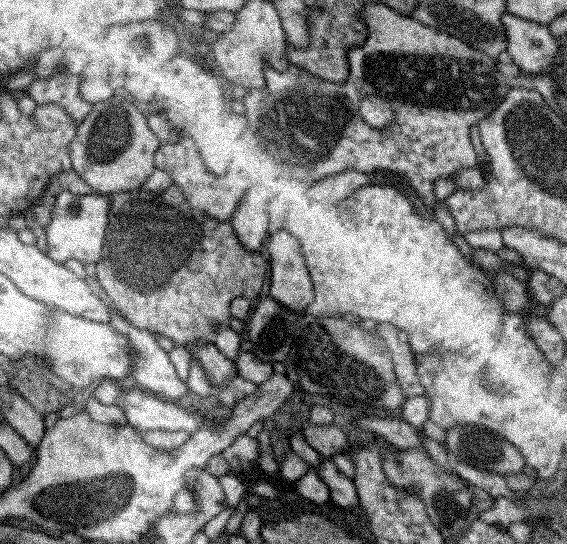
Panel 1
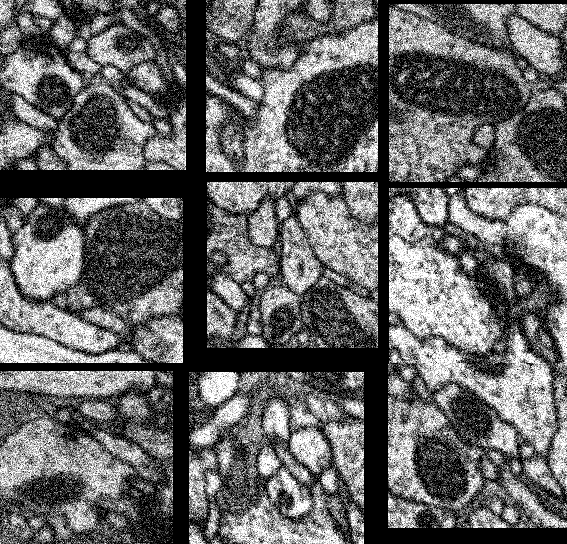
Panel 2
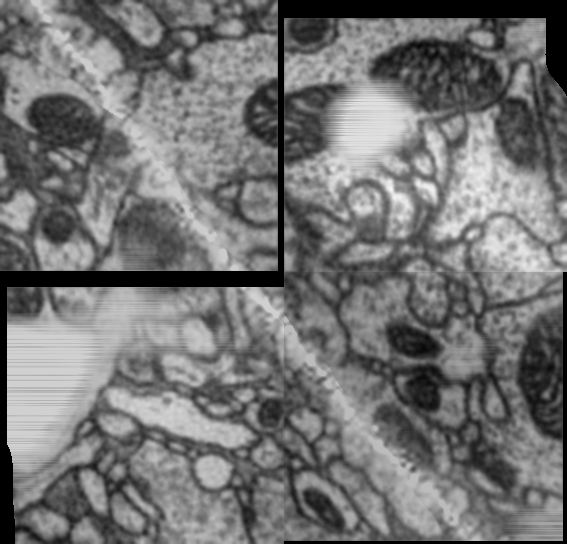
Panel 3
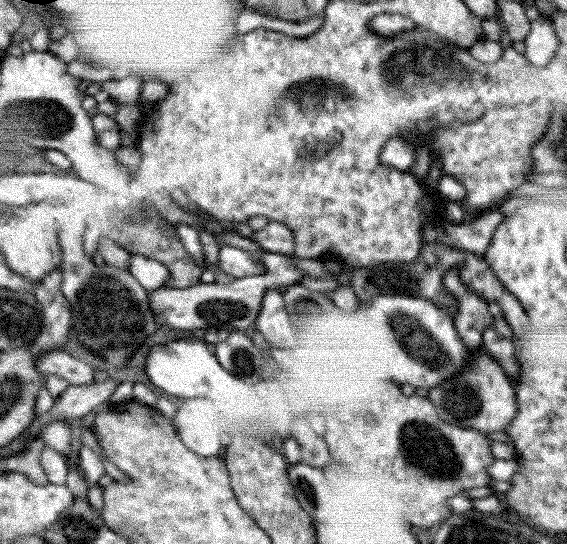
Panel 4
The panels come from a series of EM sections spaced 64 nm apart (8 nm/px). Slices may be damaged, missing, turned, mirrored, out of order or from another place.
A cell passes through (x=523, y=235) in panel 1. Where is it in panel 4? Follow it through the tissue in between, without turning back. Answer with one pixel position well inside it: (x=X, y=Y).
(x=530, y=254)

